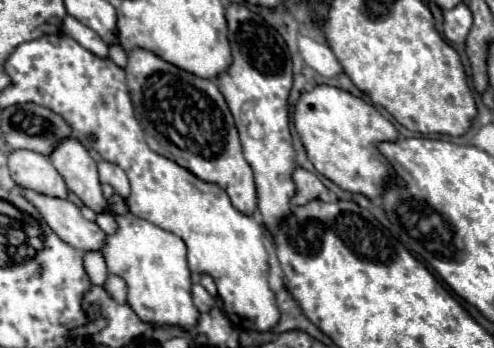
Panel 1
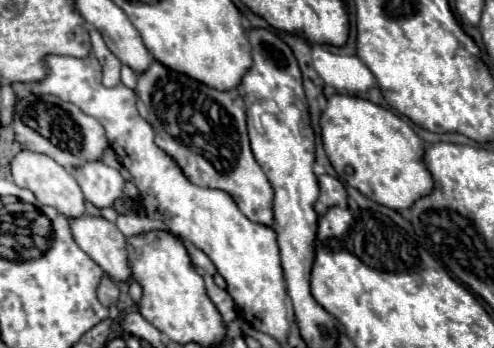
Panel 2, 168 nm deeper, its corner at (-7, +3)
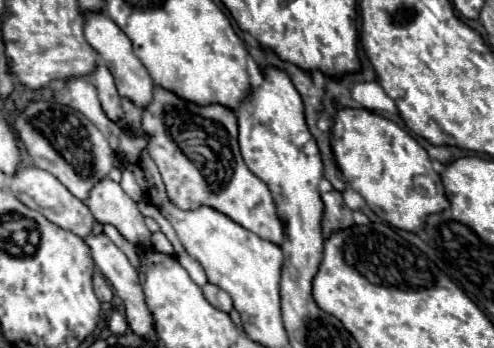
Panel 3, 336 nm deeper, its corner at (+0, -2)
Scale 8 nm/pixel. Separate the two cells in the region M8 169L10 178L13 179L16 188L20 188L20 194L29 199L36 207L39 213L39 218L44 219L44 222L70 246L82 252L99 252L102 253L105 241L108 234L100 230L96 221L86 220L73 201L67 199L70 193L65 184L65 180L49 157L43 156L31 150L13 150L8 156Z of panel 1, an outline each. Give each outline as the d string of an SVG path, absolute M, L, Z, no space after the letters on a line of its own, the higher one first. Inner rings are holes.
M24 149L10 151L8 169L16 188L62 199L70 193L61 174L43 154Z
M20 189L20 194L36 207L39 218L70 246L82 252L102 253L108 234L100 230L96 221L86 220L73 201L37 194Z

